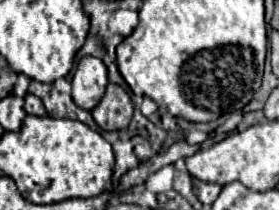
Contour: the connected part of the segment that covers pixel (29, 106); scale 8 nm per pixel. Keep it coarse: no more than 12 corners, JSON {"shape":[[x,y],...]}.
{"shape":[[26,94],[26,114],[46,116],[42,100]]}

